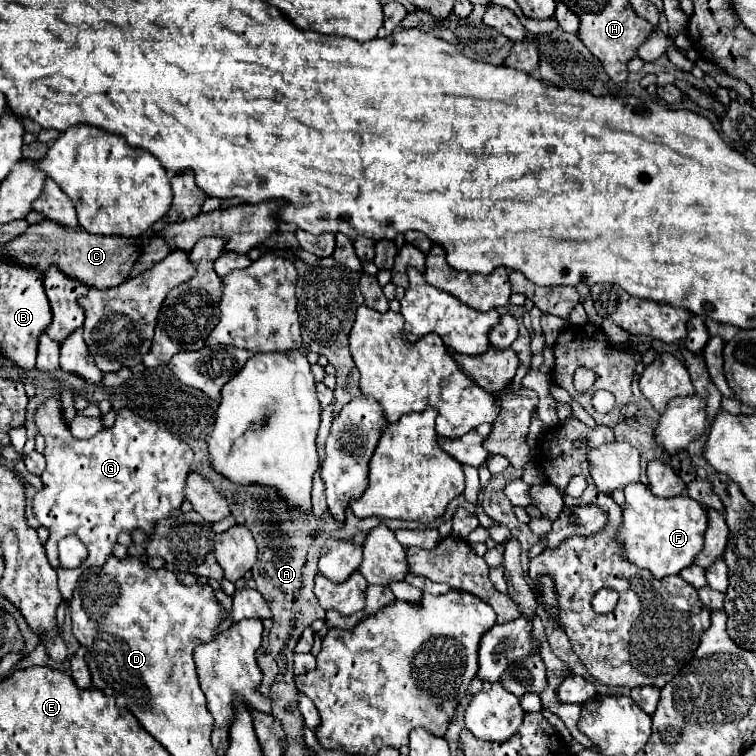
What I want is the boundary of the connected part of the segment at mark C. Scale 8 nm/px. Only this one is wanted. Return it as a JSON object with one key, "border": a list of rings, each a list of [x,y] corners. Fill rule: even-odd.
{"border":[[[44,219],[36,225],[30,225],[24,235],[12,239],[6,245],[6,249],[2,249],[2,253],[6,253],[6,257],[14,257],[16,261],[22,261],[24,265],[34,265],[40,273],[44,273],[44,269],[48,269],[50,265],[58,265],[62,273],[68,273],[68,277],[78,277],[78,281],[86,283],[88,287],[108,289],[128,279],[130,269],[138,261],[142,241],[144,241],[142,237],[92,235],[80,227],[74,229]]]}

